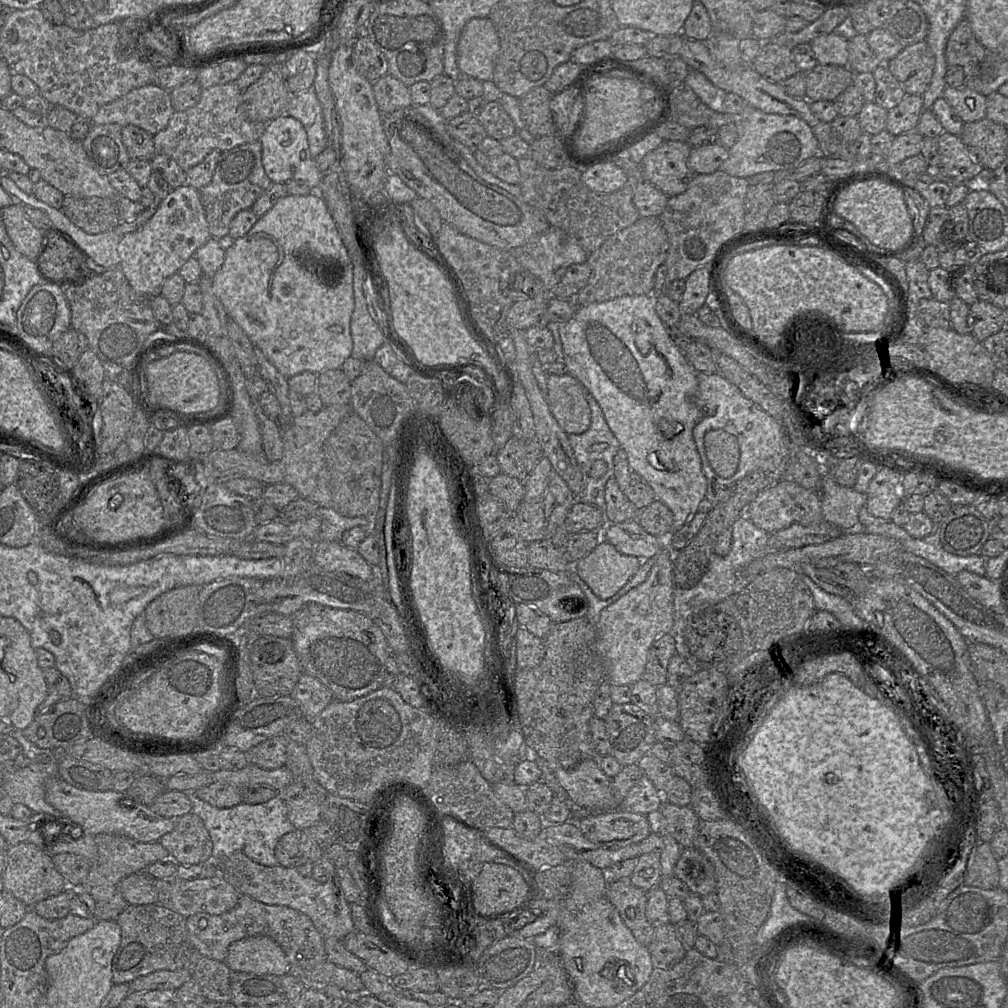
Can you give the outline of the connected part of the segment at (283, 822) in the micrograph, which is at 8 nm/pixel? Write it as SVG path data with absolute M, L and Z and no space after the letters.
M195 791L184 792L191 802L191 812L199 816L203 821L206 829L210 834L213 843L212 859L209 862L215 862L217 859L228 857L234 852L242 852L254 862L264 866L276 866L278 861L275 857L274 850L277 842L282 836L295 831L295 826L290 822L287 816L287 806L285 802L278 796L271 800L259 804L247 804L241 802L238 805L228 808L218 808L197 797Z

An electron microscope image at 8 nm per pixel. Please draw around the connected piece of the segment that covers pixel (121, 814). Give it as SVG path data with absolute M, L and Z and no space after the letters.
M53 777L47 780L45 784L45 800L55 809L59 810L62 816L80 826L85 834L116 834L132 838L139 842L150 843L158 842L163 835L171 832L175 826L176 819L162 817L153 811L149 805L136 804L131 797L124 795L124 793L115 790L84 790L68 784L60 777Z

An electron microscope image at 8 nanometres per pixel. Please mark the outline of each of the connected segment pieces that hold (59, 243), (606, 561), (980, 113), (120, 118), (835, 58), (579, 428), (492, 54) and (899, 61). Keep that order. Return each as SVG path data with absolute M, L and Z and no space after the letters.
M50 234L46 250L36 263L56 281L80 282L87 274L85 257L72 244L56 234Z
M604 539L573 570L600 599L615 595L638 571L642 561L619 552Z
M966 85L946 86L942 97L964 123L978 121L986 117L987 97Z
M148 84L102 106L90 120L92 125L134 125L156 135L166 128L173 113L169 91Z
M831 32L814 38L810 44L818 64L848 66L848 41Z
M548 375L547 402L561 429L568 435L585 432L591 422L591 412L585 388L572 375Z
M490 18L469 20L457 45L457 63L462 76L481 82L491 80L499 49L499 36Z
M923 40L904 47L885 64L906 94L923 95L932 79L935 58Z

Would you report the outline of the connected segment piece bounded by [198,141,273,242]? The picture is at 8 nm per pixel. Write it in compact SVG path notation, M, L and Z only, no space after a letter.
M260 141L240 145L223 151L211 182L199 191L211 238L229 241L230 223L237 213L251 209L256 200L270 188L273 182L265 173L262 164Z

